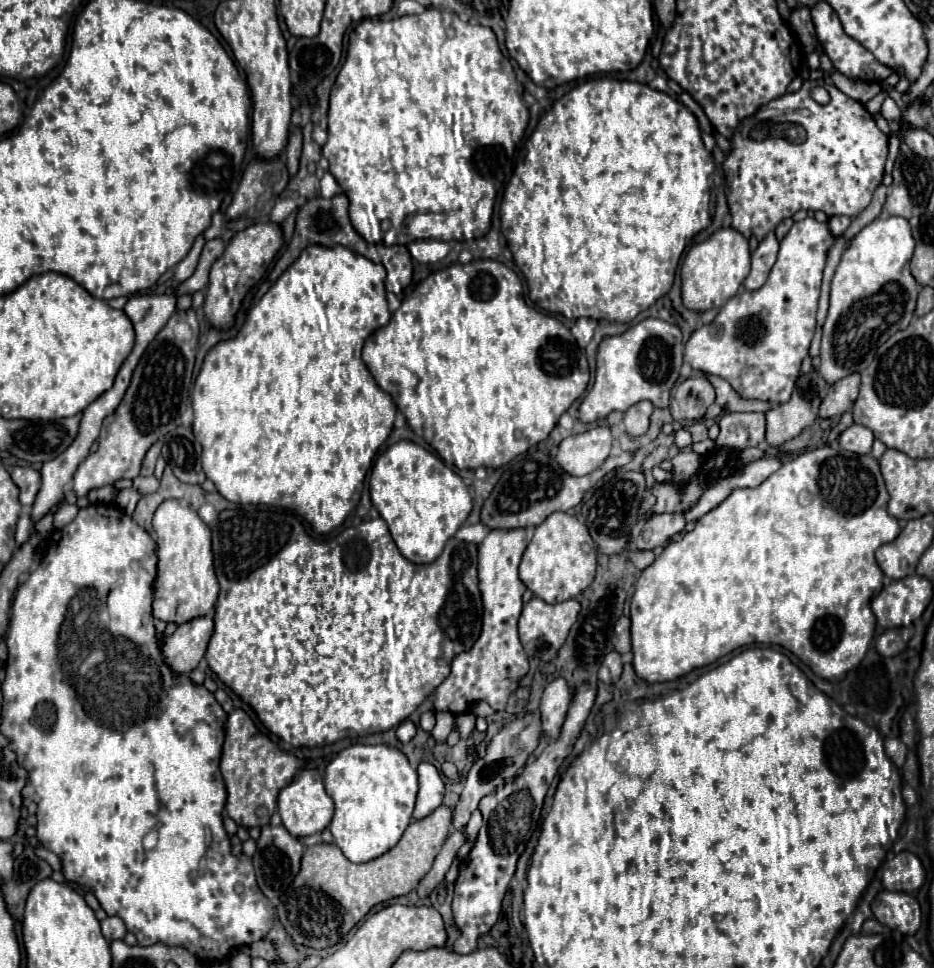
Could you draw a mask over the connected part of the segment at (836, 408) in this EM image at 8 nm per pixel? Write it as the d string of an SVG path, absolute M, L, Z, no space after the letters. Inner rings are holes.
M847 375L847 379L839 379L839 383L833 383L829 387L827 397L821 403L821 411L819 417L821 419L835 419L841 417L845 411L851 411L857 393L859 393L859 383L861 383L861 375Z

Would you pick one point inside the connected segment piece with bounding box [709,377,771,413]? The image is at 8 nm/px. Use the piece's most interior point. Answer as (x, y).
(727, 397)

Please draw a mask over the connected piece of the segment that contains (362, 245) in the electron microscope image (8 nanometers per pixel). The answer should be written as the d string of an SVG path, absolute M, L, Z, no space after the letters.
M341 193L341 195L335 195L333 199L313 197L313 199L309 199L305 205L301 205L301 207L299 207L299 213L297 213L297 225L295 225L293 239L291 239L291 243L287 245L285 253L283 253L283 255L277 259L277 263L273 265L273 269L271 269L271 273L267 275L267 279L269 279L269 281L275 281L275 279L297 259L297 255L301 253L301 249L305 249L307 245L323 245L323 247L343 245L343 247L349 247L349 249L355 251L355 253L365 255L369 243L351 227L347 207L349 207L349 201L347 201L347 195L343 195L343 193Z

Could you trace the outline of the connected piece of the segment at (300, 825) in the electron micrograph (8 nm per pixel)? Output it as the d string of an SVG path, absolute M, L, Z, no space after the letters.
M303 769L295 775L295 779L283 787L279 791L279 797L277 797L277 811L283 819L283 825L285 829L295 835L295 837L307 837L307 835L313 835L313 833L321 833L331 817L333 817L333 799L325 793L325 787L323 787L323 779L319 775L317 769Z

